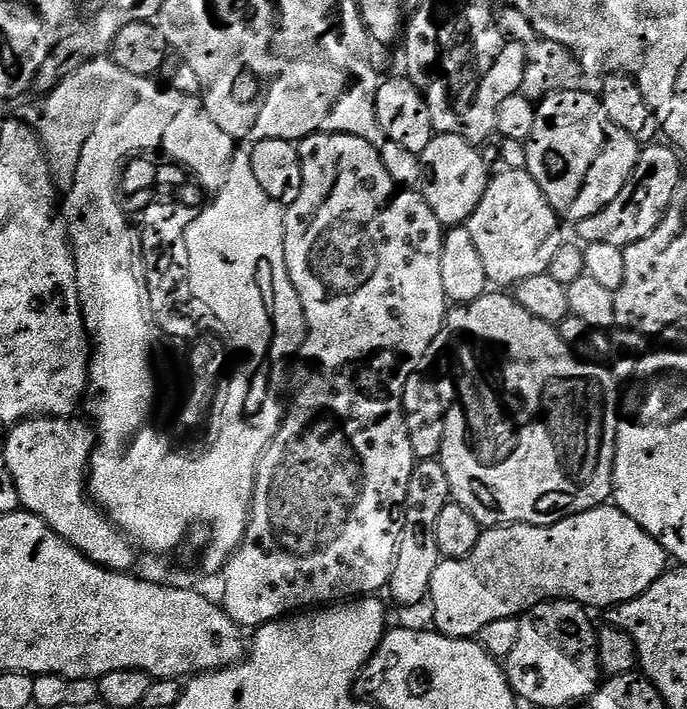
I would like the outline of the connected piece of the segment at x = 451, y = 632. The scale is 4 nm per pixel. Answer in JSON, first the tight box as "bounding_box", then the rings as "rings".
{"bounding_box":[428,506,670,640],"rings":[[[601,506],[594,510],[586,510],[582,514],[571,516],[562,522],[551,524],[545,528],[532,524],[509,524],[481,531],[478,546],[474,546],[474,550],[469,556],[461,560],[441,559],[438,570],[434,570],[434,578],[430,578],[428,600],[430,605],[432,604],[432,620],[436,623],[433,624],[435,631],[441,632],[443,636],[449,636],[451,640],[467,640],[479,637],[482,626],[486,626],[490,622],[498,622],[498,618],[519,618],[534,606],[544,604],[548,600],[572,600],[575,604],[582,604],[589,610],[614,608],[622,602],[630,602],[634,598],[638,598],[647,588],[654,586],[654,582],[658,582],[658,578],[669,571],[669,568],[670,557],[664,551],[664,547],[650,534],[646,534],[646,530],[642,530],[642,526],[638,526],[638,522],[634,522],[634,518],[627,516],[618,507]]]}

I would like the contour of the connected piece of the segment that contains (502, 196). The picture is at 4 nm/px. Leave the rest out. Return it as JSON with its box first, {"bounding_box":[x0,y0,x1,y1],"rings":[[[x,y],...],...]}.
{"bounding_box":[466,168,562,286],"rings":[[[509,168],[495,173],[489,179],[486,194],[482,194],[482,202],[478,202],[474,214],[466,221],[466,226],[470,230],[470,238],[474,238],[474,247],[482,257],[486,278],[492,286],[515,286],[526,278],[534,278],[534,274],[547,272],[562,243],[560,217],[550,206],[546,194],[542,194],[538,182],[534,182],[532,175],[523,168]]]}

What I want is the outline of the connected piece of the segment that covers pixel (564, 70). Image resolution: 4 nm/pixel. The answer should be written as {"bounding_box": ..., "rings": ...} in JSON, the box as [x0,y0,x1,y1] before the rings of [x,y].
{"bounding_box":[503,11,604,102],"rings":[[[513,11],[511,15],[512,24],[505,23],[503,30],[505,36],[523,44],[528,54],[528,69],[520,87],[526,98],[539,102],[555,92],[585,92],[591,96],[600,95],[600,91],[604,88],[603,76],[595,76],[584,70],[578,58],[574,58],[574,54],[566,50],[566,46],[539,36],[534,26],[530,24],[530,18],[526,18],[526,14]]]}

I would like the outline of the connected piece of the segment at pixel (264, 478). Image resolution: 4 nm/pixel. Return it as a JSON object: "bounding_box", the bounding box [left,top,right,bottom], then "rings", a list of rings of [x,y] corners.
{"bounding_box":[222,132,450,630],"rings":[[[320,132],[317,136],[307,136],[305,140],[299,141],[298,147],[302,162],[302,194],[298,194],[293,204],[287,205],[284,214],[284,257],[290,282],[294,282],[294,290],[298,290],[298,298],[302,302],[308,337],[300,347],[290,372],[292,401],[287,401],[284,420],[280,424],[278,434],[264,451],[256,471],[252,512],[248,516],[248,529],[244,531],[244,540],[222,569],[223,610],[244,630],[261,628],[271,620],[282,620],[301,610],[331,606],[337,602],[380,594],[387,589],[390,574],[394,570],[398,542],[404,529],[410,474],[417,461],[404,421],[404,387],[409,378],[421,371],[420,363],[429,359],[430,346],[444,328],[444,319],[450,311],[446,290],[442,290],[442,242],[445,225],[440,224],[438,218],[434,218],[434,210],[430,210],[419,191],[399,192],[396,189],[399,188],[397,181],[388,173],[385,157],[380,157],[381,149],[366,142],[366,138],[343,136],[340,132]]]}

